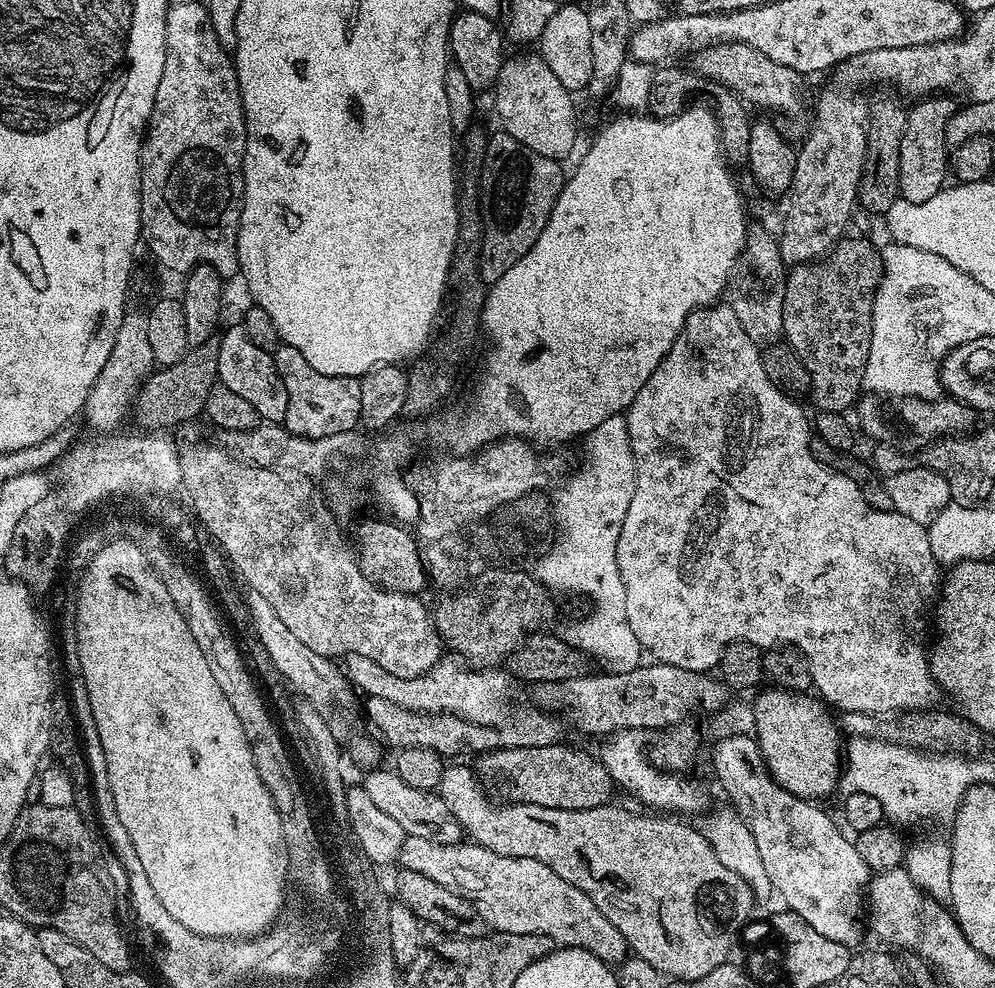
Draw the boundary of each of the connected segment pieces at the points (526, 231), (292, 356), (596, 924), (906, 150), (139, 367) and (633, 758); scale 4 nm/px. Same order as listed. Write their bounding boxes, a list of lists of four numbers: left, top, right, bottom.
[[480,130,566,282],[274,343,362,438],[399,836,629,966],[900,94,958,202],[83,311,154,433],[598,731,709,818]]

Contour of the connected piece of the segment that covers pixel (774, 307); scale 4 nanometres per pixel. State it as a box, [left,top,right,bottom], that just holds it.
[726,222,786,346]

